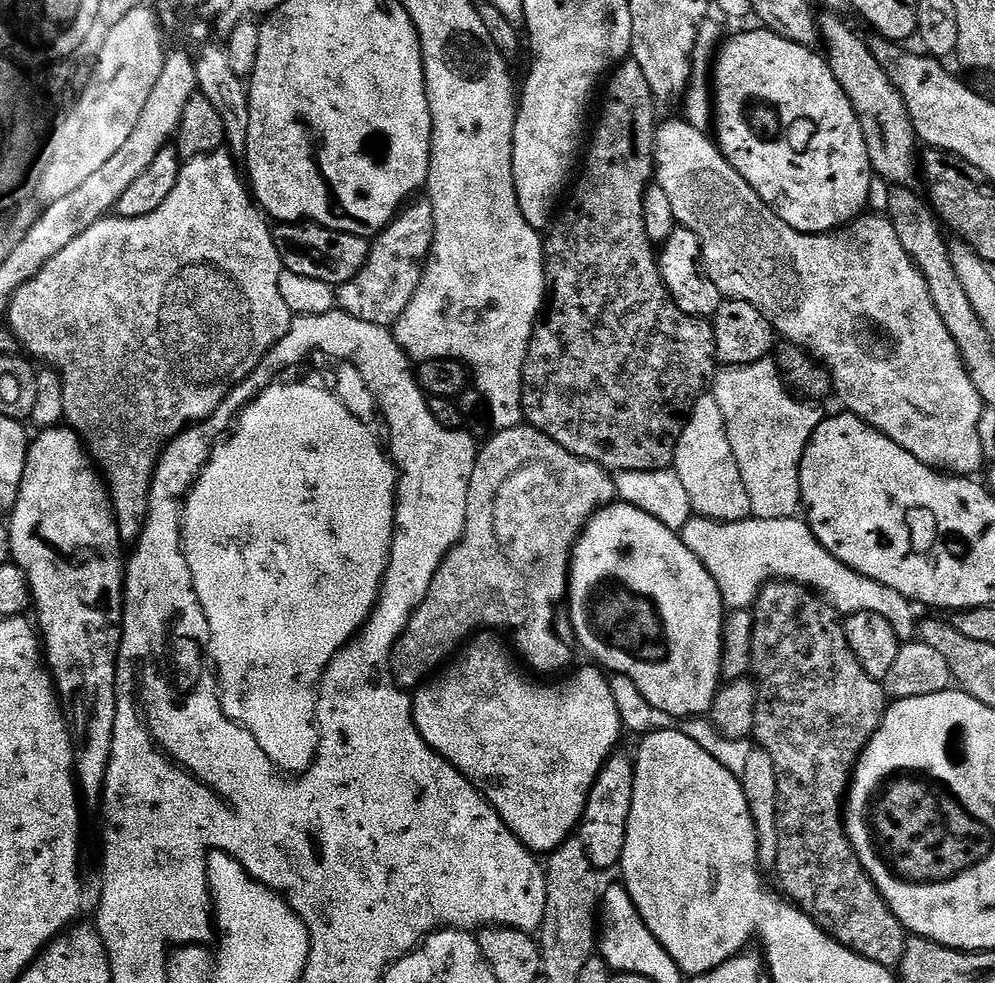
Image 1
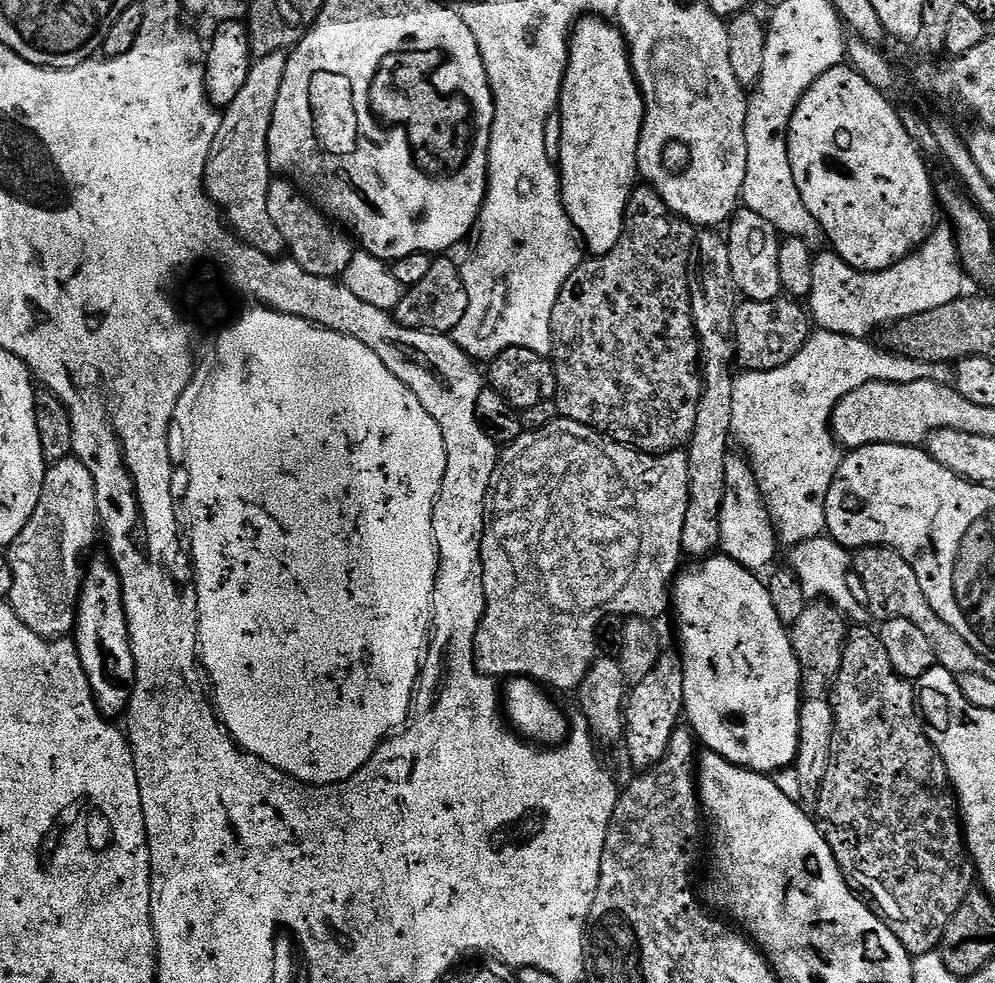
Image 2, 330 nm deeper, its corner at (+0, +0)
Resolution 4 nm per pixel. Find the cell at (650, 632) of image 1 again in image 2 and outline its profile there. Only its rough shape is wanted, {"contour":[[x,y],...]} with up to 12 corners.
{"contour":[[708,554],[675,577],[684,712],[800,747],[802,665],[757,573]]}

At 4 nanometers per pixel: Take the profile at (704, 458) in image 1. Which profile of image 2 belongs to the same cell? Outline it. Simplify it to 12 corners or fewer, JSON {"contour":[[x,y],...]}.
{"contour":[[747,455],[726,458],[720,546],[761,570],[778,537]]}

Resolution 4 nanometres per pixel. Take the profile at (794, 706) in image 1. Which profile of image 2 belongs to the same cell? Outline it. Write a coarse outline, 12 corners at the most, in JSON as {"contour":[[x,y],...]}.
{"contour":[[847,633],[815,815],[905,945],[973,891],[913,681]]}

